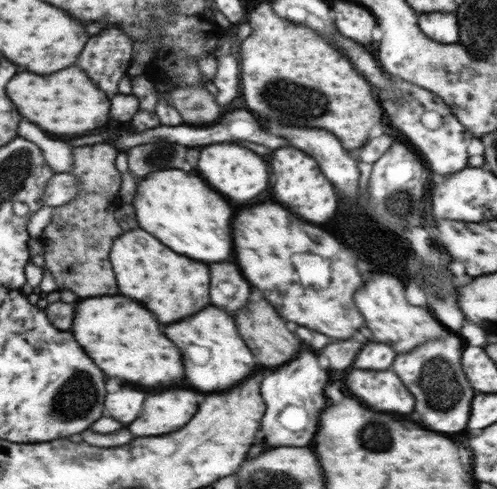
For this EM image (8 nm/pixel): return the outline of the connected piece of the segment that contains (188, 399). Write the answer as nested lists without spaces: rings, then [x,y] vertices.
[[[161,390],[147,394],[147,408],[143,408],[143,416],[127,428],[133,436],[175,432],[195,414],[201,398],[201,394],[189,390]]]

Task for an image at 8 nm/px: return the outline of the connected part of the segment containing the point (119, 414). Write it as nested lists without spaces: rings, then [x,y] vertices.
[[[119,388],[107,394],[107,404],[103,404],[103,416],[111,416],[121,424],[133,422],[143,408],[143,392],[133,388]]]

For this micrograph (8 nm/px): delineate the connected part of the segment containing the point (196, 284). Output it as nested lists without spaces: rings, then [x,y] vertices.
[[[141,228],[125,232],[111,248],[111,264],[115,264],[115,280],[119,280],[119,294],[147,304],[163,324],[183,320],[205,306],[209,306],[209,270],[205,264],[189,260],[171,252],[157,238]]]

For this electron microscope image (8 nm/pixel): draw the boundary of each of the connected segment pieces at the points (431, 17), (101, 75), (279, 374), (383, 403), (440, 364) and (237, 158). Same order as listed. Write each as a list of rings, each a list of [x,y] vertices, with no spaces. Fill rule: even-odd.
[[[445,12],[420,13],[418,17],[418,27],[431,37],[435,42],[441,44],[453,44],[457,42],[457,18],[455,14],[445,14]]]
[[[103,30],[85,42],[75,66],[83,68],[107,96],[113,96],[117,94],[117,82],[129,66],[131,46],[121,30]]]
[[[299,352],[291,364],[271,370],[263,378],[263,400],[267,400],[267,416],[263,416],[263,440],[269,448],[277,446],[307,446],[317,432],[317,418],[325,408],[323,386],[327,384],[327,372],[315,364],[317,358],[311,352]]]
[[[351,370],[345,378],[345,386],[353,396],[359,396],[365,404],[375,406],[375,412],[411,412],[413,398],[391,372]]]
[[[456,333],[443,340],[427,340],[421,346],[423,348],[417,348],[415,352],[397,354],[391,370],[399,372],[399,376],[403,376],[403,384],[415,392],[415,414],[423,428],[433,432],[459,432],[470,418],[469,402],[474,398],[470,381],[461,370],[462,364],[459,364],[461,348],[465,344]]]
[[[233,144],[205,146],[197,160],[197,172],[199,176],[203,176],[203,180],[207,180],[207,184],[211,184],[211,188],[215,188],[229,200],[247,202],[267,190],[267,164],[261,160],[261,156],[241,146],[239,148]]]

